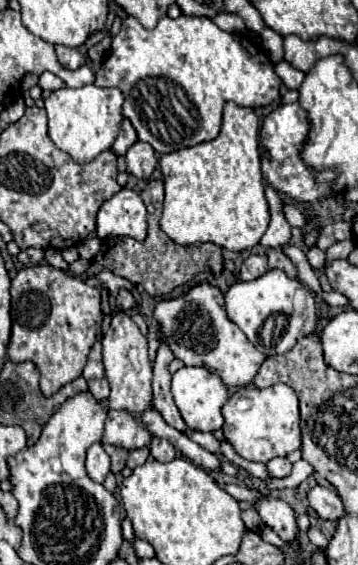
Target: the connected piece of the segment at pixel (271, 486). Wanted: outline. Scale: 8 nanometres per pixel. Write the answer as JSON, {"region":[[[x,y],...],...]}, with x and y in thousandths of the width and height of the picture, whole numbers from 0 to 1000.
{"region":[[[827,816],[821,827],[816,827],[816,837],[804,844],[791,848],[754,846],[743,850],[743,858],[751,867],[791,865],[791,864],[821,864],[832,862],[860,841],[872,841],[877,830],[855,819],[855,816]]]}

